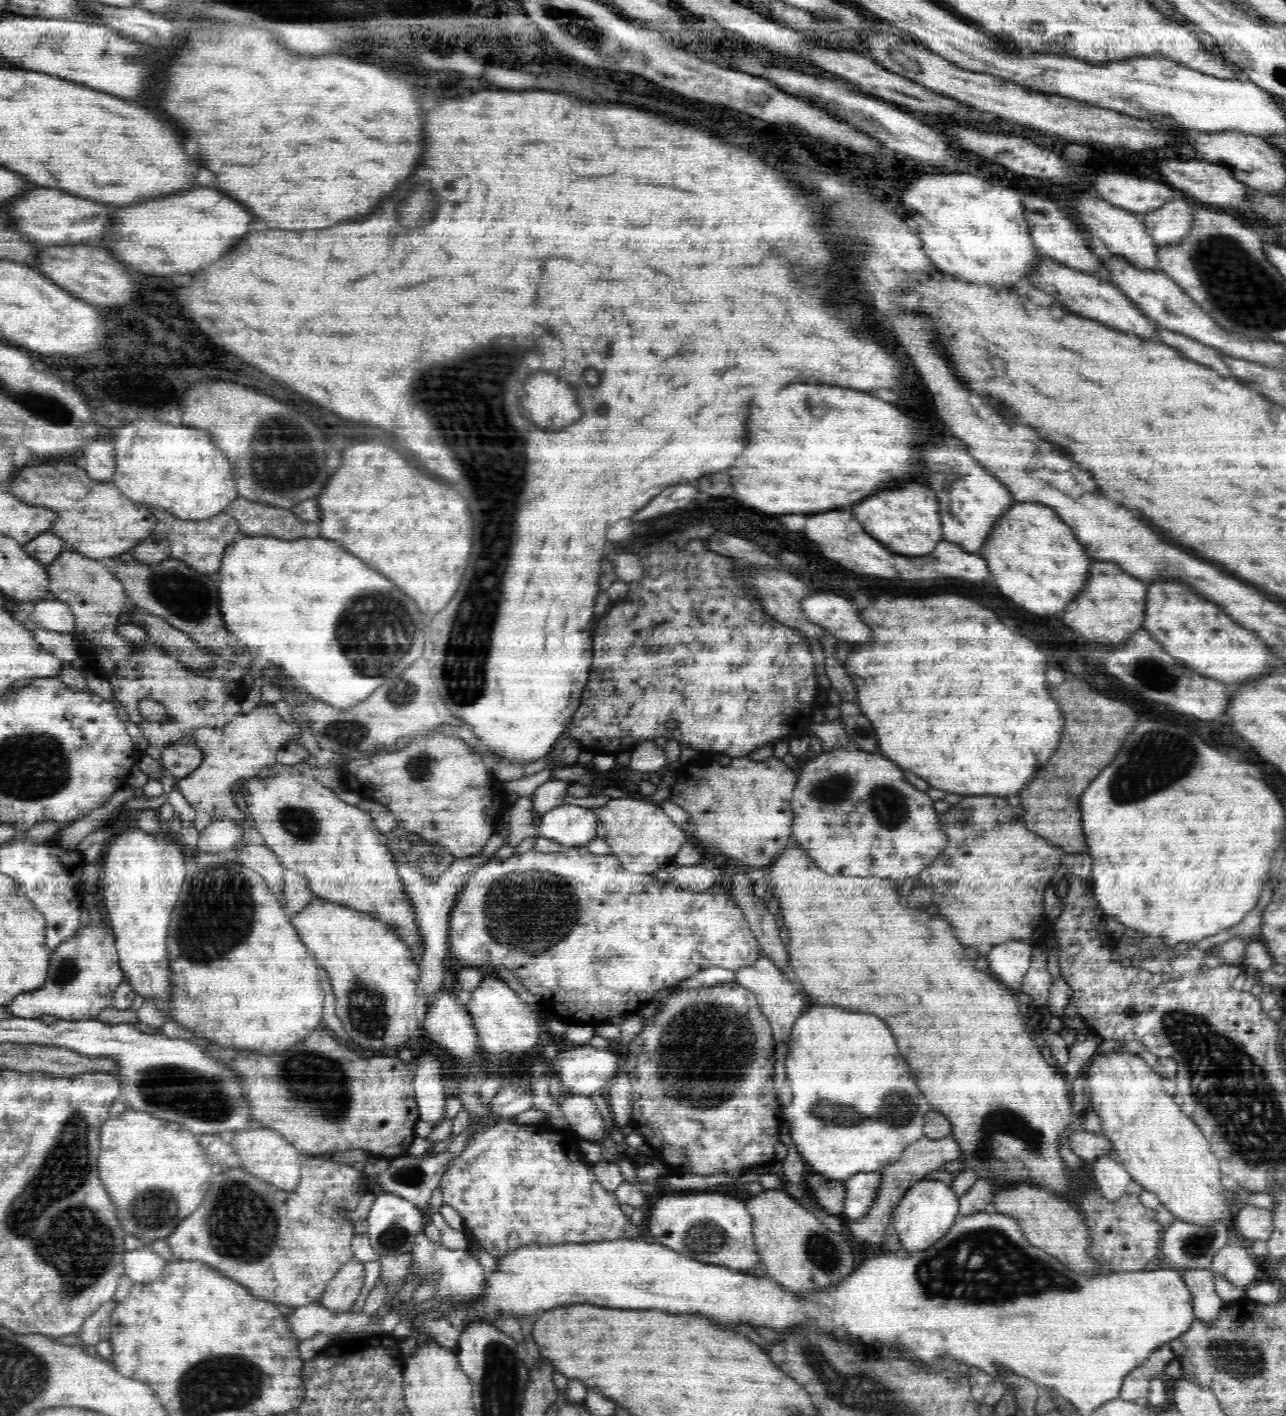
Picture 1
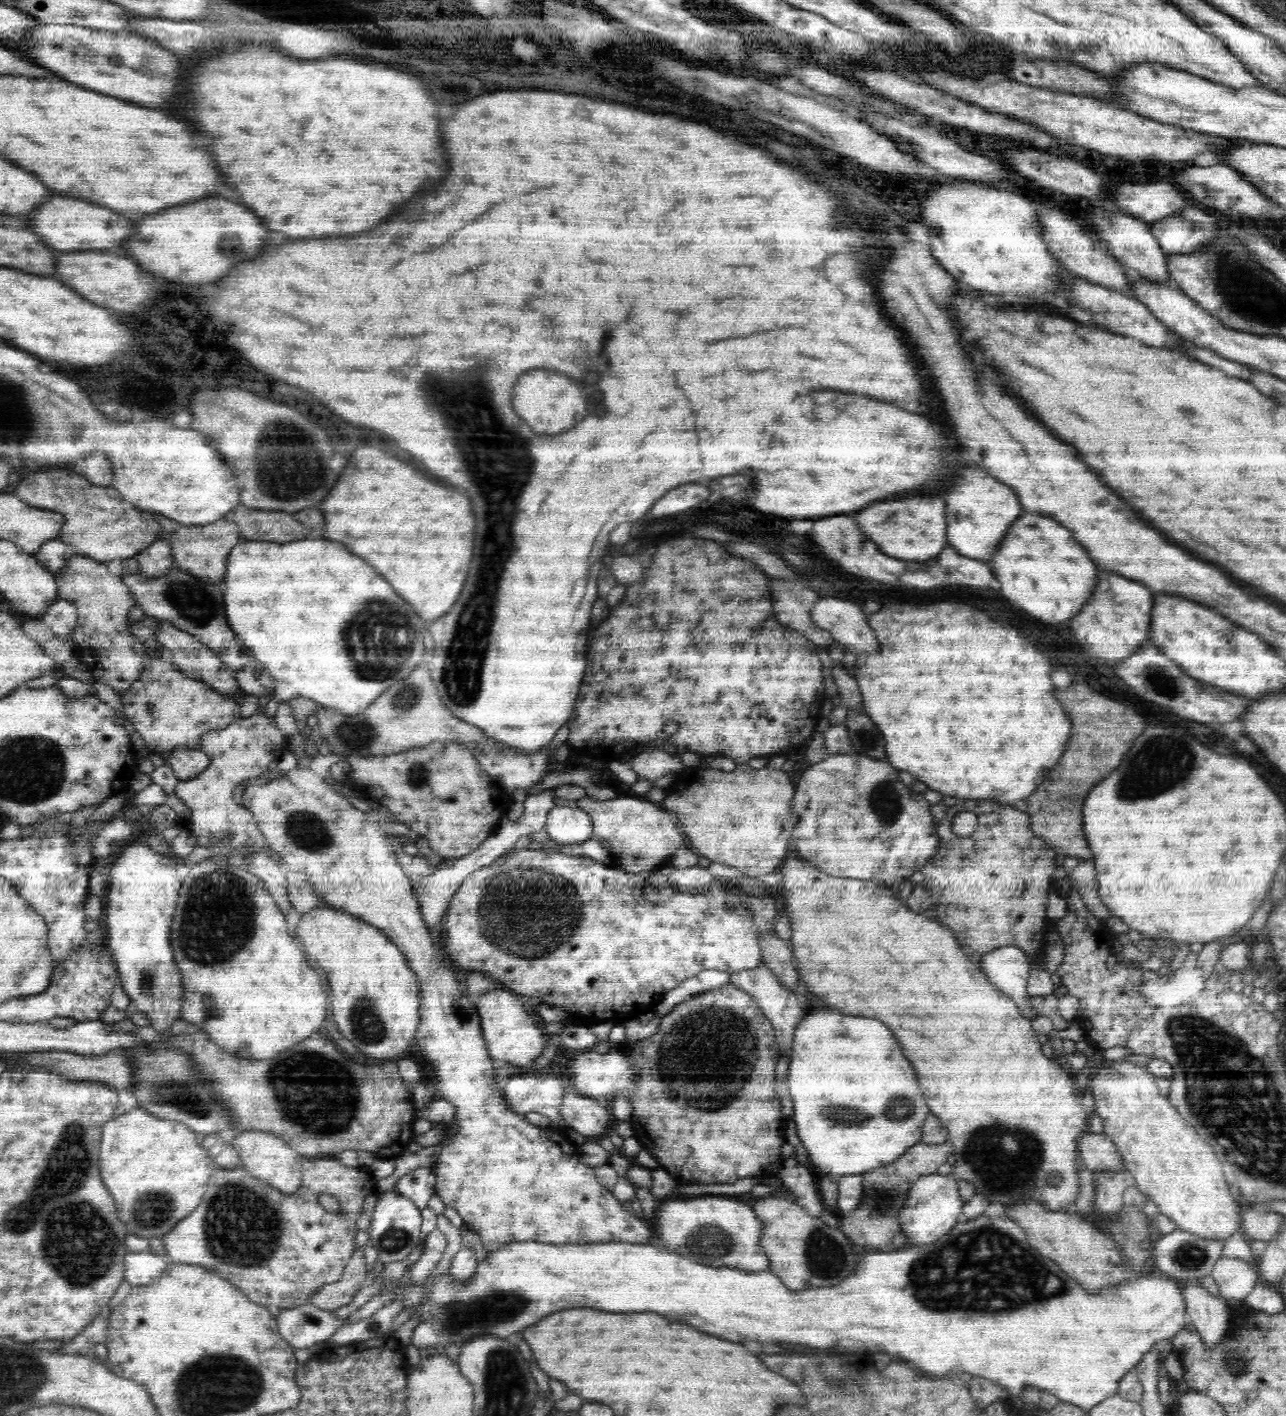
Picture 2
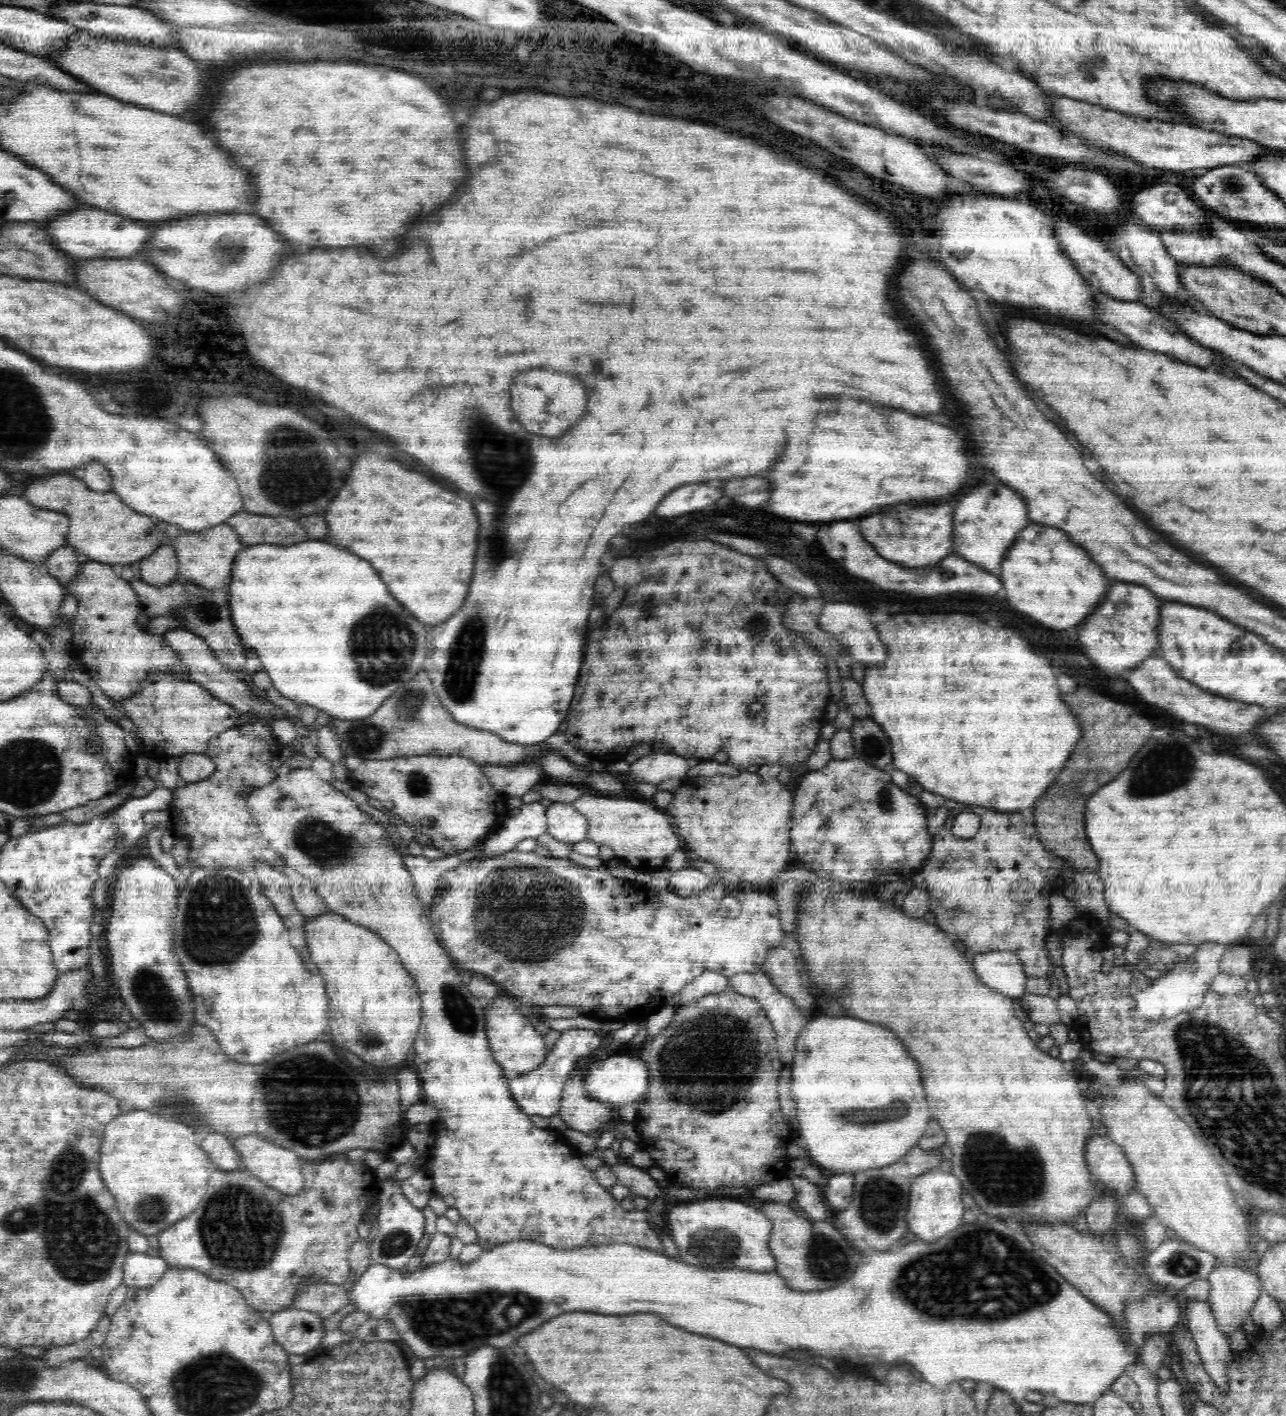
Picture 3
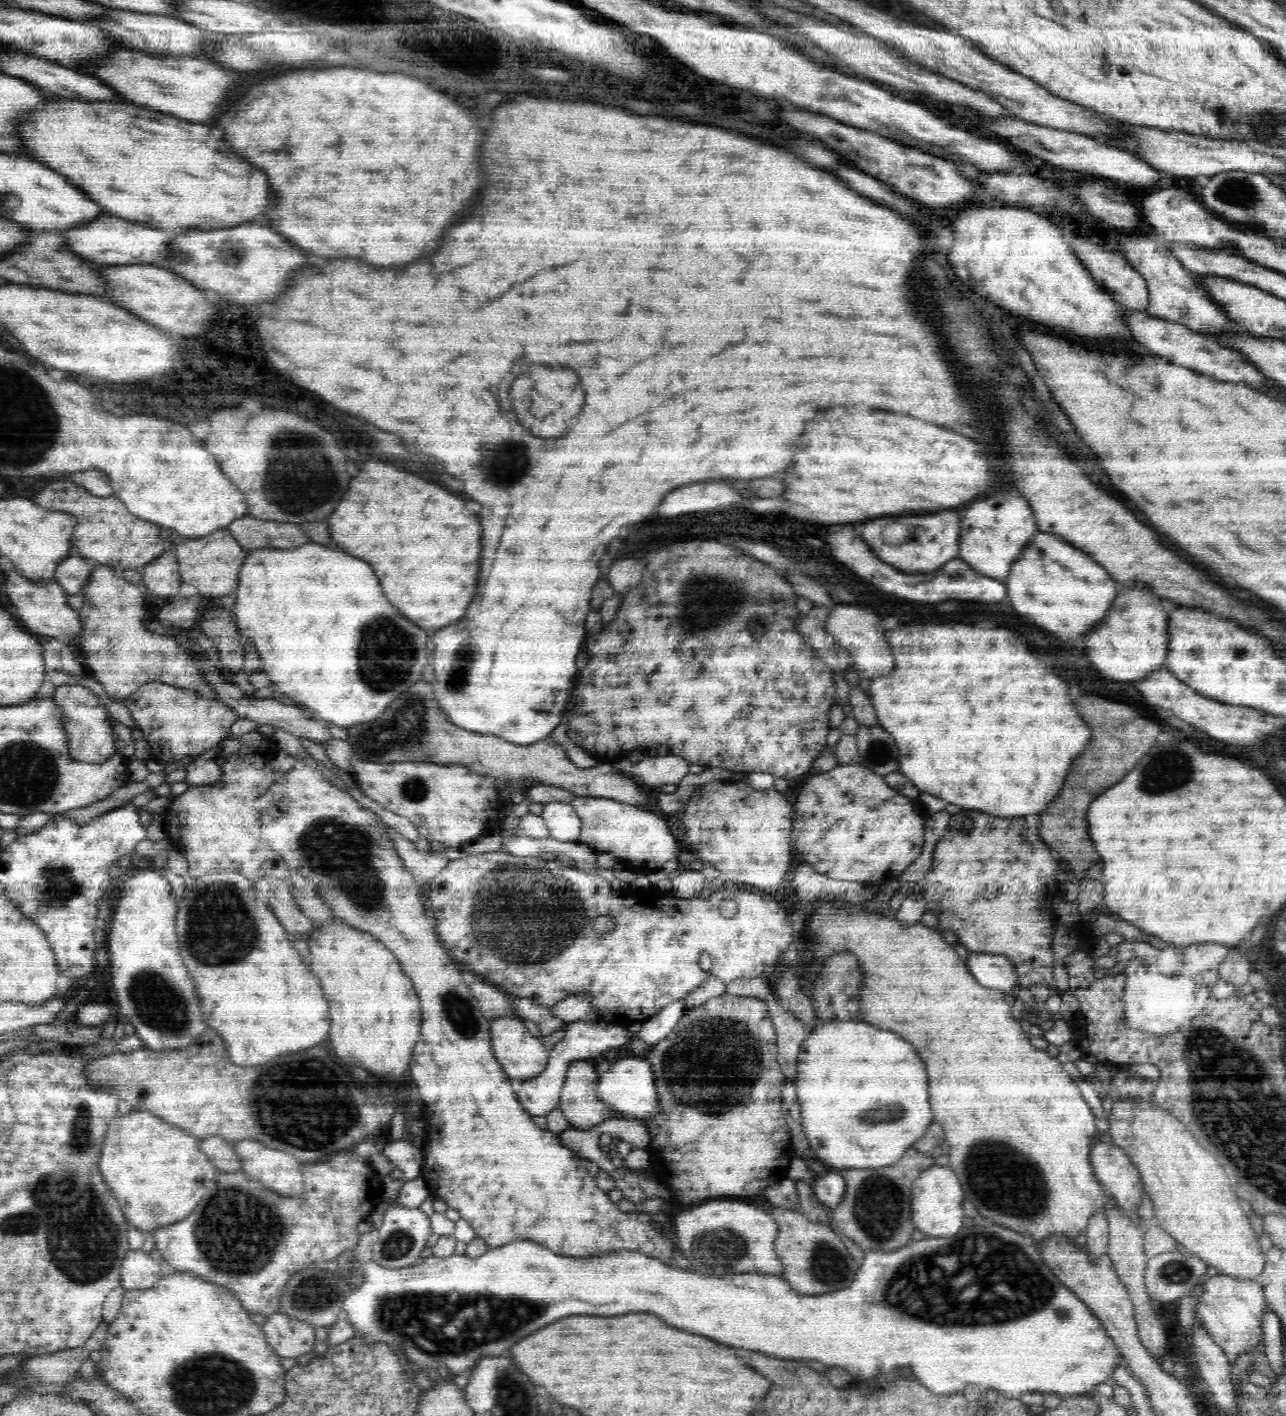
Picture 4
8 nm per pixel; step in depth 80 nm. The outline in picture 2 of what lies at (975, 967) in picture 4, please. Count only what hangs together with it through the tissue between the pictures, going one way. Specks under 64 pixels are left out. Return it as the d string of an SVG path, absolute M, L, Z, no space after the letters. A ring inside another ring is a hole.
M1002 946L982 955L978 968L1000 992L1015 1001L1029 996L1027 980L1032 966L1026 952L1017 946Z

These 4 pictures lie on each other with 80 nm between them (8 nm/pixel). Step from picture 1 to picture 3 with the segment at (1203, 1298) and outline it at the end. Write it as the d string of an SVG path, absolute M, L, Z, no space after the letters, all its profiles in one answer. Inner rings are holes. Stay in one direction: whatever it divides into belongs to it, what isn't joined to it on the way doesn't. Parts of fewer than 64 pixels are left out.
M1207 1299L1190 1300L1190 1302L1185 1304L1184 1324L1192 1333L1202 1367L1206 1369L1206 1373L1210 1374L1210 1379L1214 1381L1214 1385L1218 1386L1218 1389L1224 1395L1227 1392L1228 1362L1232 1360L1233 1353L1230 1350L1230 1341L1227 1340L1227 1337L1216 1326L1210 1307L1211 1304L1207 1302Z

